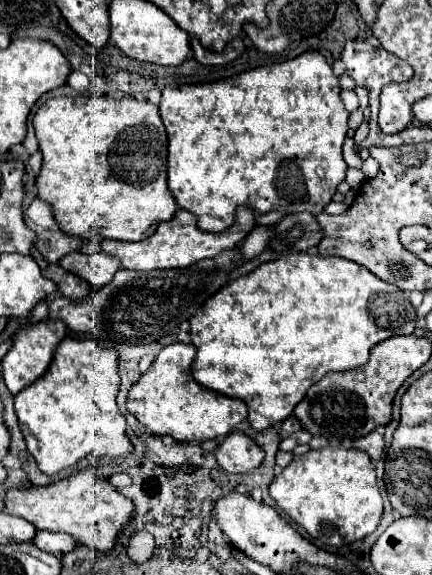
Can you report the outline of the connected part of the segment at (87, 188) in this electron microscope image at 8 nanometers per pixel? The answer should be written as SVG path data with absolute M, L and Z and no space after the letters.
M75 95L75 97L53 97L47 99L35 113L33 117L33 127L37 133L37 141L39 141L39 149L43 153L43 167L37 175L37 197L45 203L51 205L53 211L53 219L57 221L59 229L71 237L93 237L93 235L101 235L105 239L119 239L119 241L141 241L147 239L155 233L157 225L161 221L167 221L175 215L177 211L177 203L167 187L167 133L165 127L161 123L159 117L159 109L157 105L149 103L149 101L137 101L135 97L123 97L123 99L113 99L113 97L105 97L105 95Z

